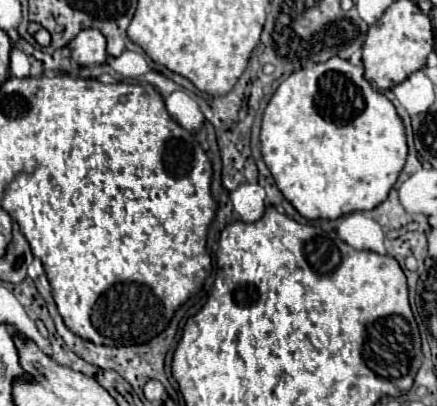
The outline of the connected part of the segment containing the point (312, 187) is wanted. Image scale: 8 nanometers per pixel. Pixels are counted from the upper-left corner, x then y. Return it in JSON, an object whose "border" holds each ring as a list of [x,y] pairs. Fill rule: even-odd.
{"border":[[[331,57],[325,63],[317,63],[309,69],[299,69],[295,73],[291,73],[281,85],[279,89],[273,93],[271,101],[265,107],[263,113],[263,125],[261,125],[261,153],[263,153],[263,161],[267,163],[279,191],[283,193],[283,197],[305,217],[305,219],[339,219],[341,215],[353,213],[353,211],[365,211],[365,209],[373,209],[379,203],[383,203],[391,191],[391,187],[395,185],[405,159],[407,159],[407,135],[405,135],[405,127],[401,117],[397,115],[393,103],[379,91],[373,91],[371,83],[365,79],[363,69],[351,65],[349,61],[341,59],[341,57]]]}

